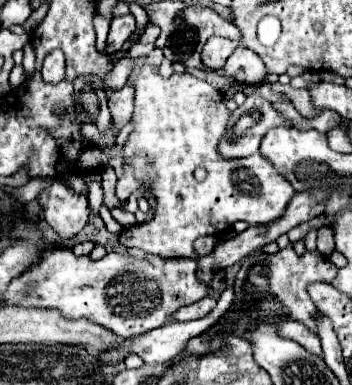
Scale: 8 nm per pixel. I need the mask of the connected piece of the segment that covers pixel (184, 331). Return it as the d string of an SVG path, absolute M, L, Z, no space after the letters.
M228 287L228 289L220 295L218 305L212 309L210 315L206 315L206 317L202 317L202 319L196 319L196 321L186 321L186 323L180 323L180 321L174 321L174 319L172 319L172 321L166 323L164 327L152 329L152 331L148 331L148 333L144 333L144 335L140 335L140 337L136 337L136 339L126 339L128 343L124 341L124 345L120 345L118 349L100 353L100 361L104 361L104 363L116 363L116 361L124 359L128 353L138 353L146 363L168 363L168 361L172 359L172 355L176 355L176 353L180 353L180 351L184 349L184 345L188 343L190 337L196 337L196 335L200 335L202 331L206 331L208 327L212 327L212 325L228 311L228 307L232 305L232 299L234 299L234 291L232 291L232 287Z

